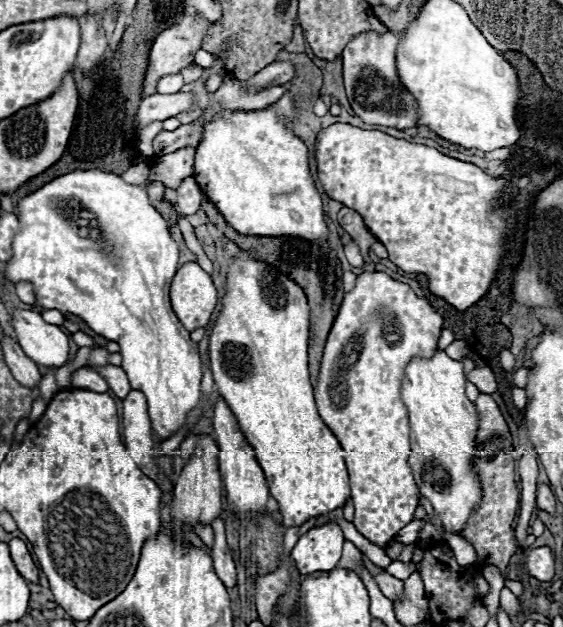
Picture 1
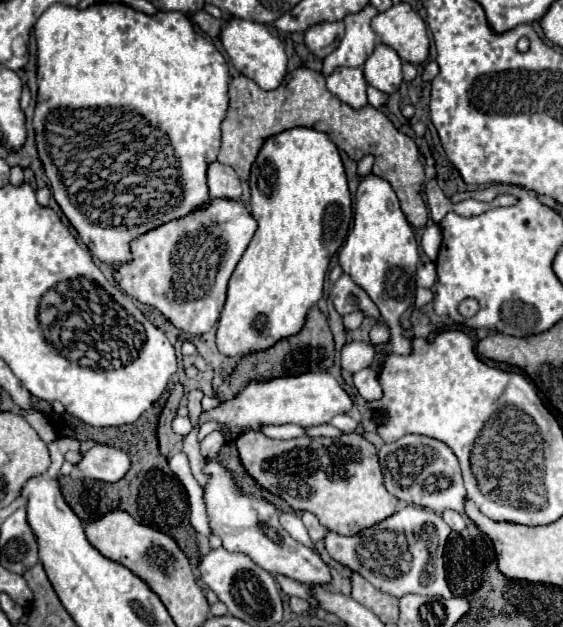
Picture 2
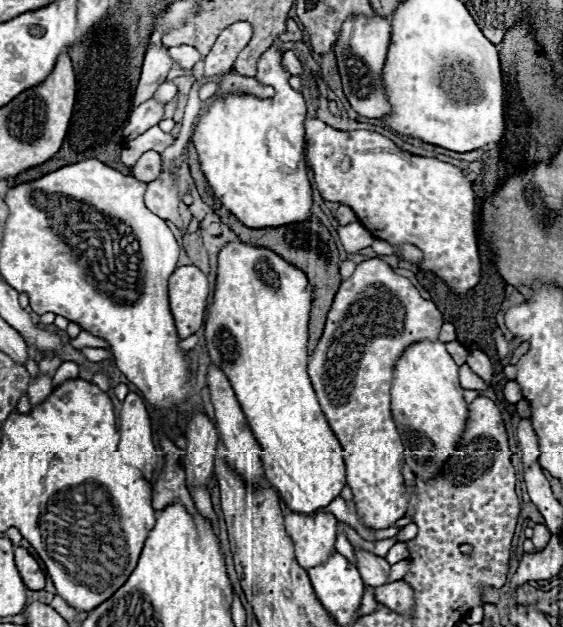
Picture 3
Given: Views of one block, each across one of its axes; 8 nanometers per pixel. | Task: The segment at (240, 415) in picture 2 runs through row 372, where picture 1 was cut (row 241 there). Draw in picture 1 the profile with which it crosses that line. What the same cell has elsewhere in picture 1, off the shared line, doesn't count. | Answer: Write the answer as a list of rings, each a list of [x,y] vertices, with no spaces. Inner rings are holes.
[[[284,94],[272,108],[266,108],[266,110],[248,110],[248,112],[236,112],[236,114],[228,114],[220,120],[214,120],[206,126],[204,130],[204,138],[202,142],[198,144],[196,148],[196,164],[194,164],[194,180],[198,182],[198,186],[202,186],[200,190],[206,194],[206,198],[218,208],[218,212],[226,218],[226,222],[240,234],[244,236],[270,236],[270,238],[300,238],[300,240],[306,240],[306,242],[316,242],[318,246],[326,246],[328,244],[328,224],[324,220],[324,208],[322,208],[322,198],[320,198],[320,192],[314,184],[314,178],[310,174],[310,164],[308,164],[308,148],[304,146],[304,142],[294,136],[294,132],[286,126],[288,122],[286,120],[280,120],[280,116],[286,116],[290,118],[294,114],[294,108],[292,108],[292,96],[290,94]]]

